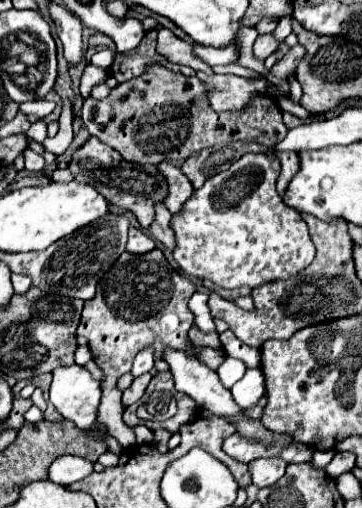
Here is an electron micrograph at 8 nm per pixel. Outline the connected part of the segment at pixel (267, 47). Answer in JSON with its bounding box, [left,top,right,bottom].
[254,33,280,61]

